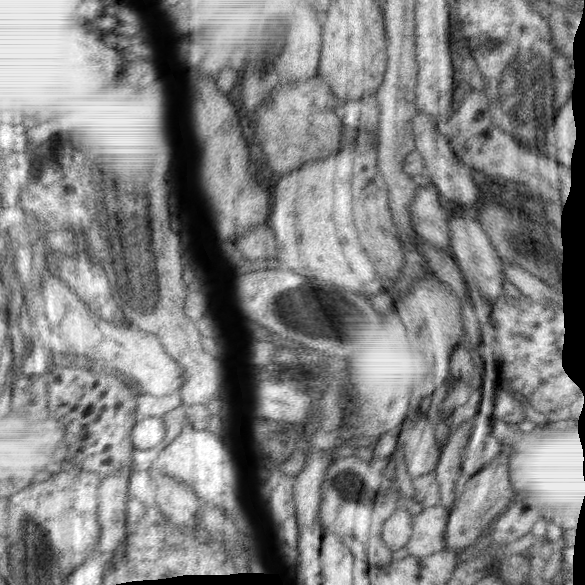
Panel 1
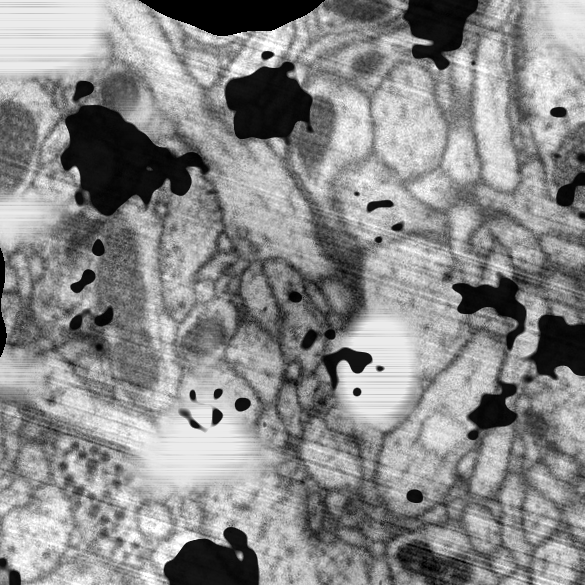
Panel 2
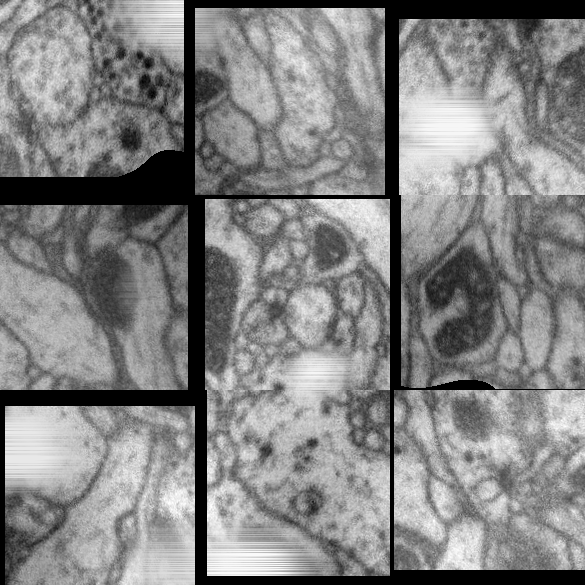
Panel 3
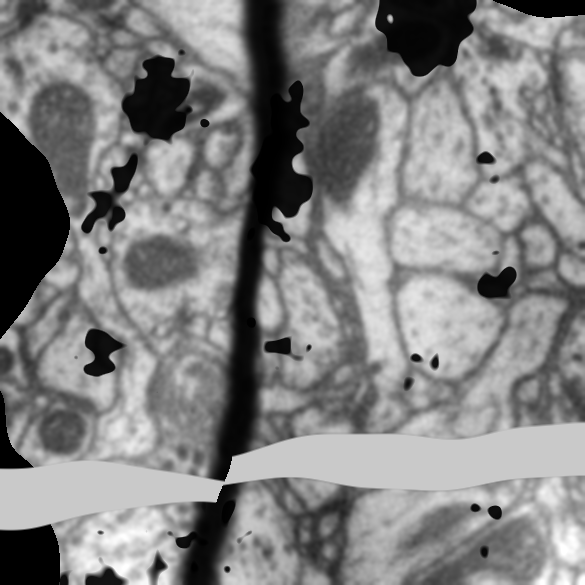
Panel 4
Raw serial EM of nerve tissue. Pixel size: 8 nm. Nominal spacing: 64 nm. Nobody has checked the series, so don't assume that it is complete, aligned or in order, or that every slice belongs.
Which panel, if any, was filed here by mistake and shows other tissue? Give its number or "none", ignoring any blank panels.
none

